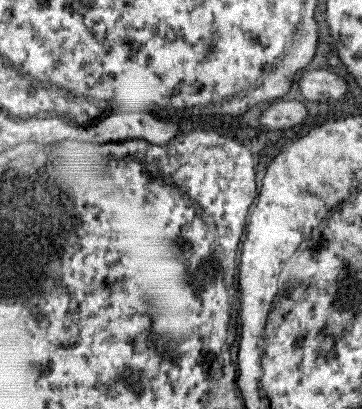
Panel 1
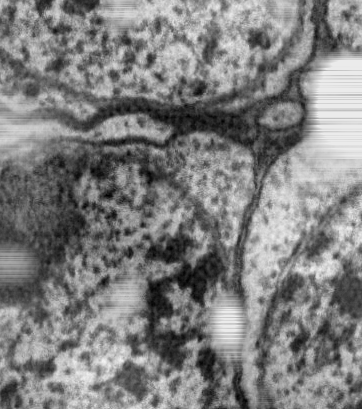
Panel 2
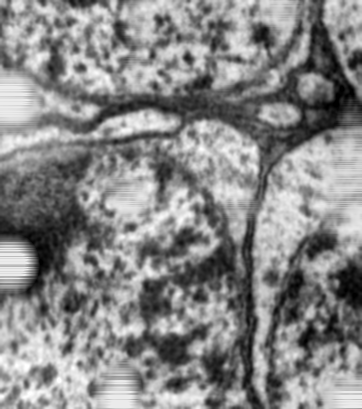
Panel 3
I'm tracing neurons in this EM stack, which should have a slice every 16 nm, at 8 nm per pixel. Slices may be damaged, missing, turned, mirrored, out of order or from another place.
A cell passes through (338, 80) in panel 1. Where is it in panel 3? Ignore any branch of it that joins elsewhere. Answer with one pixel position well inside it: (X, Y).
(312, 88)

